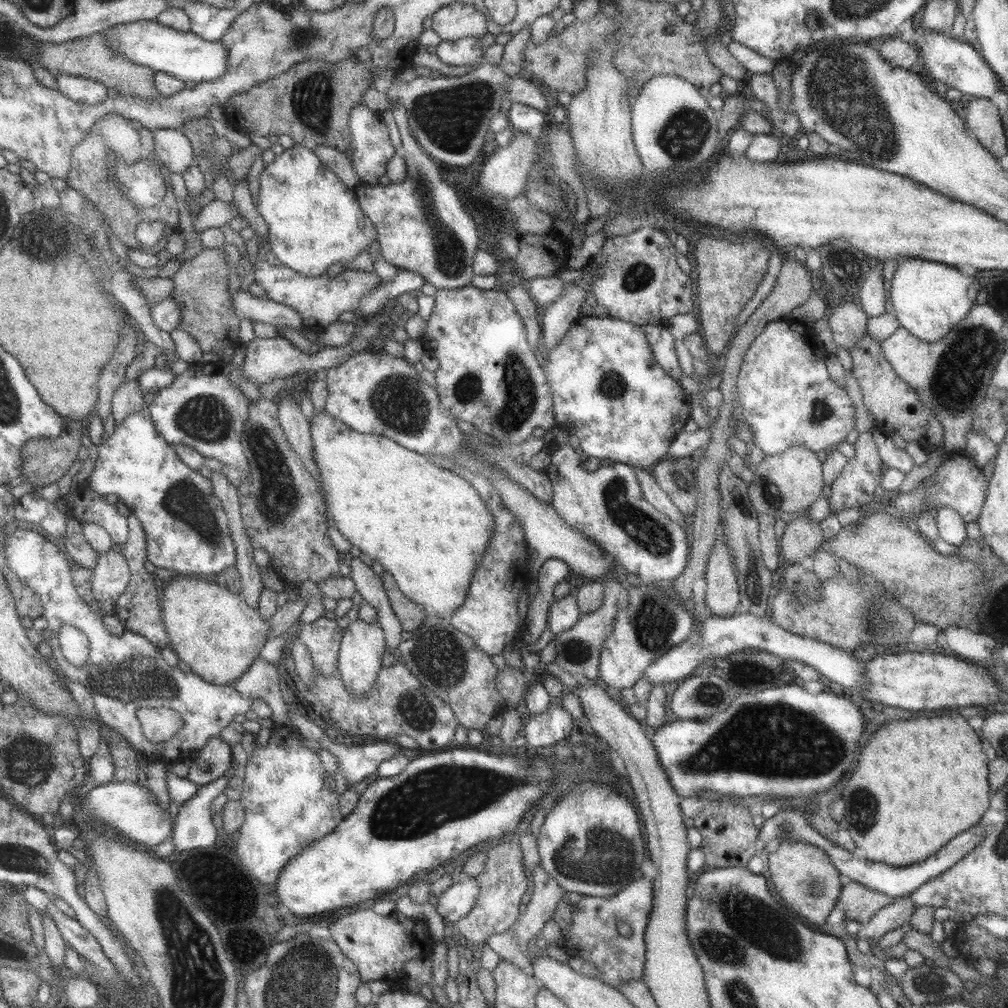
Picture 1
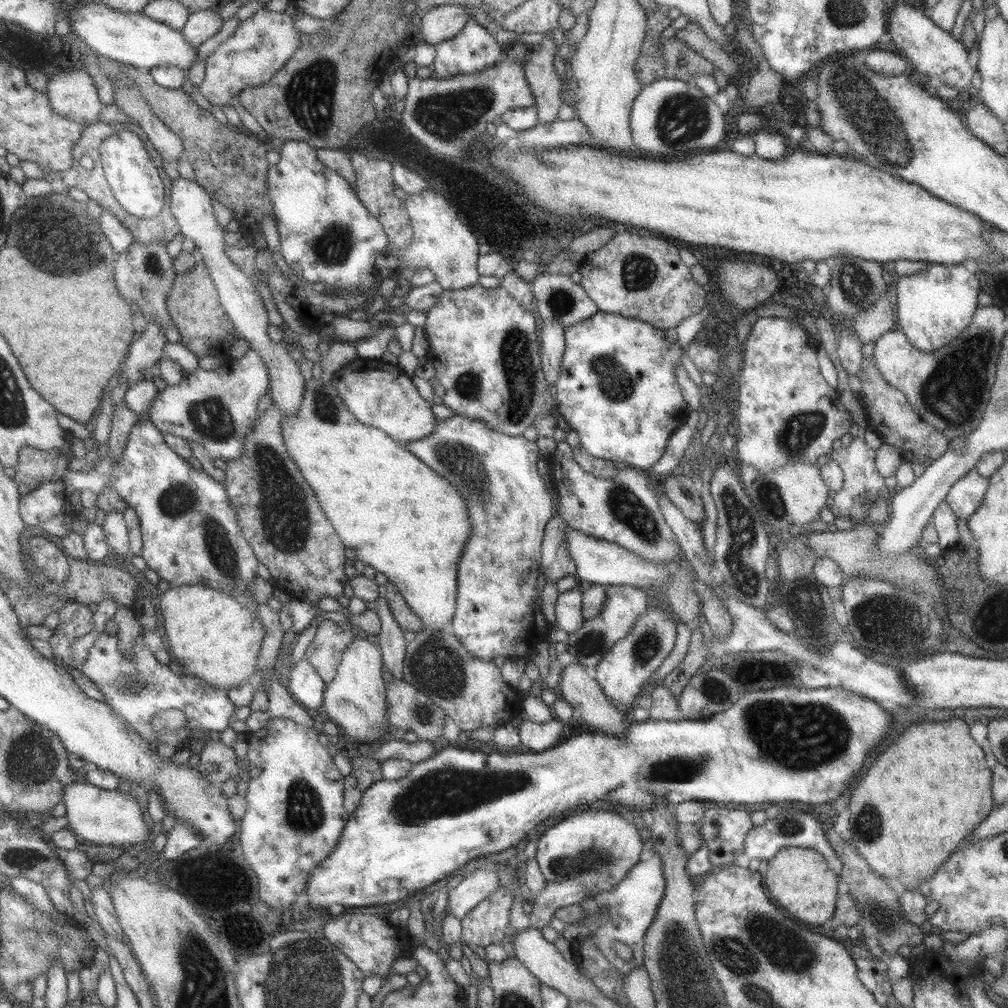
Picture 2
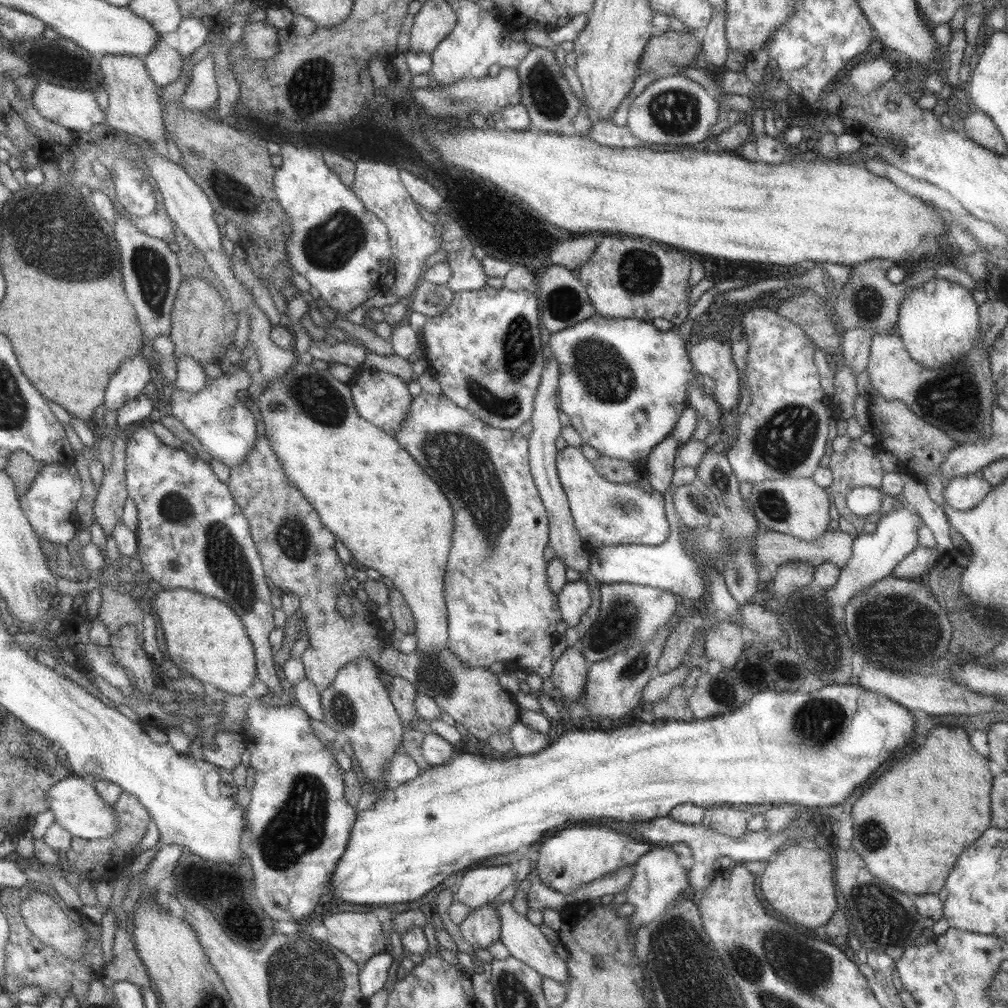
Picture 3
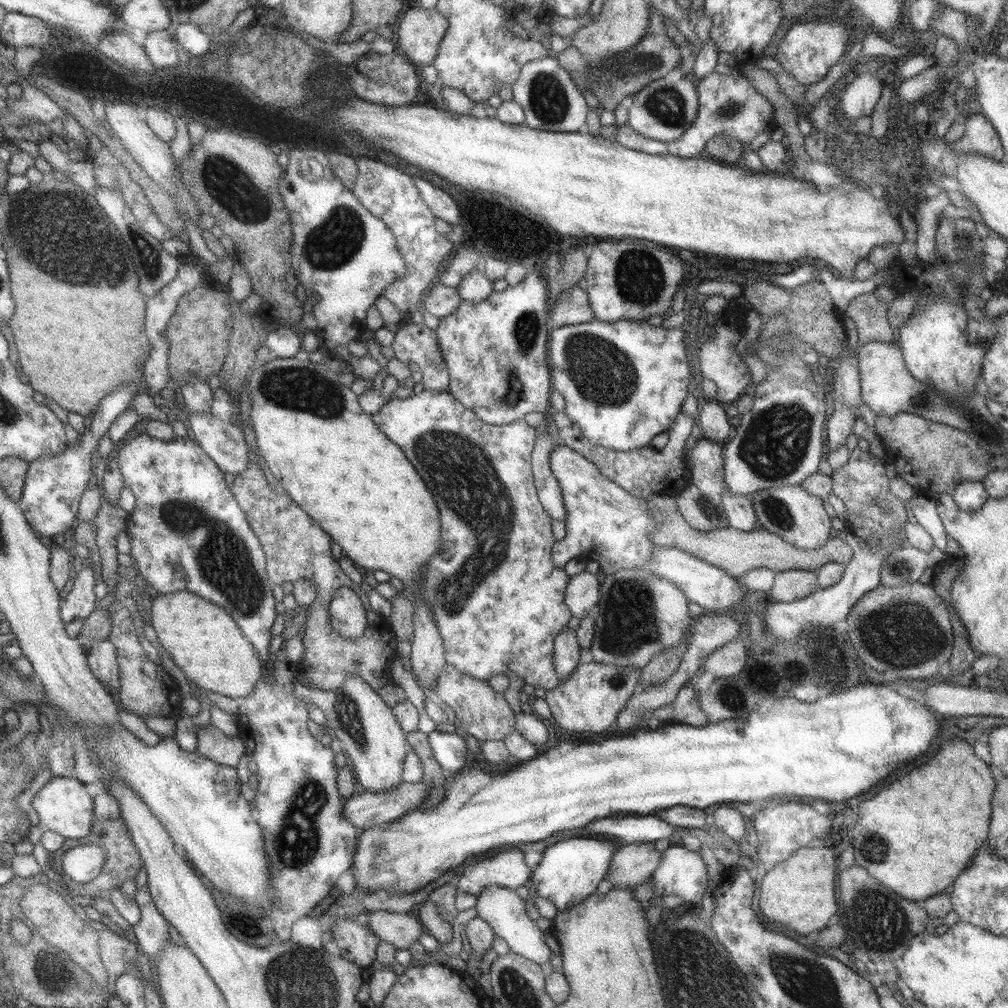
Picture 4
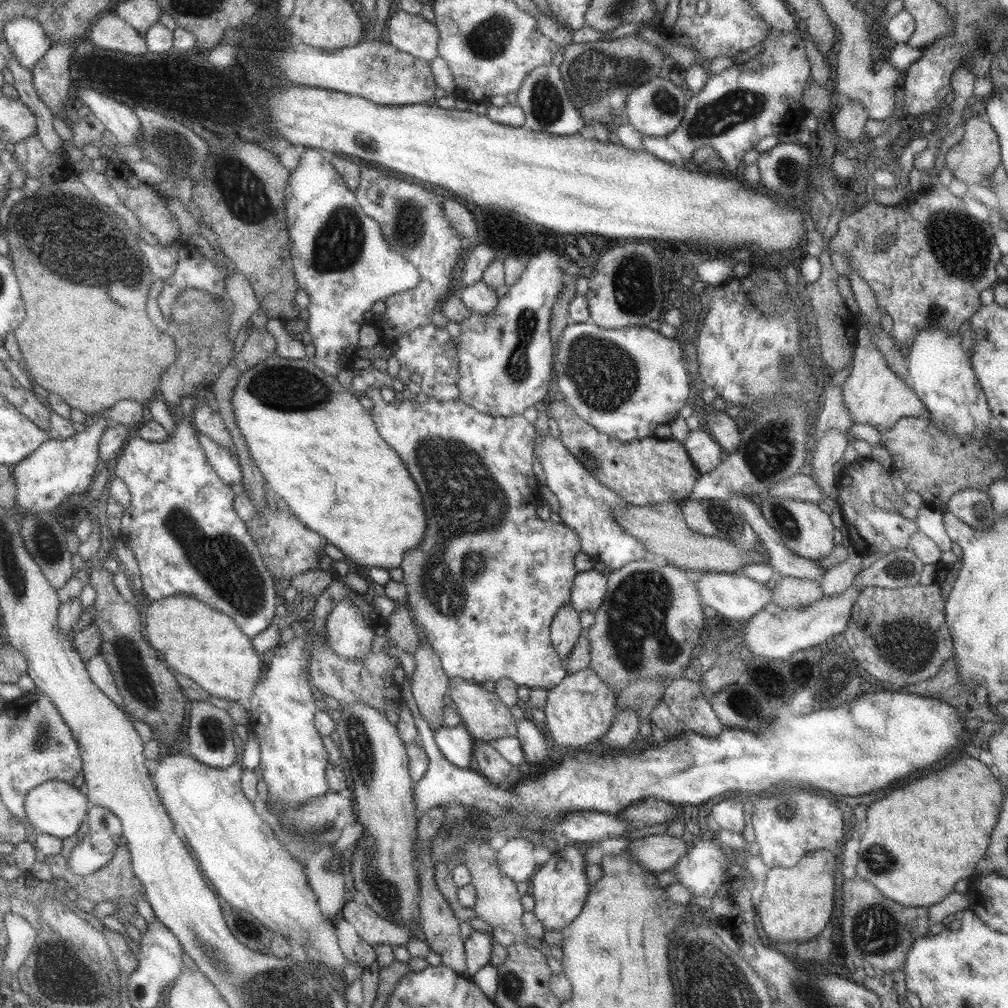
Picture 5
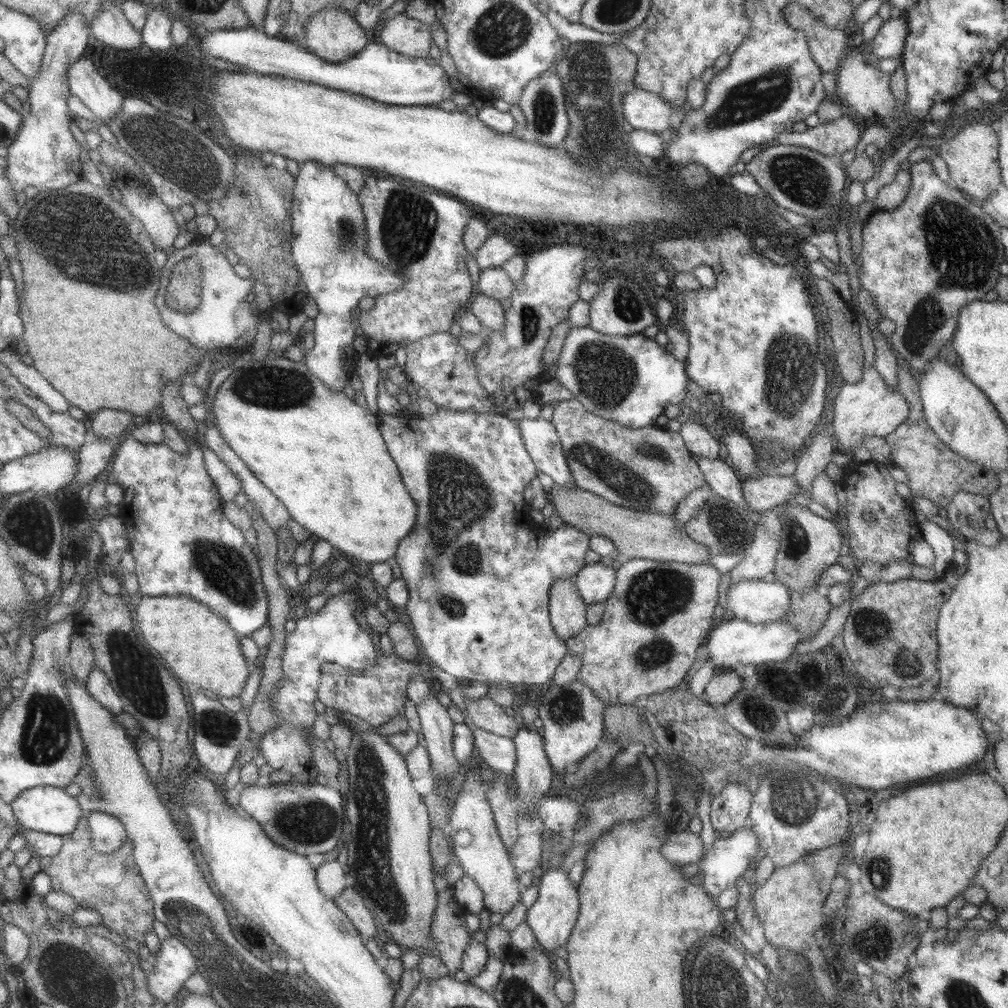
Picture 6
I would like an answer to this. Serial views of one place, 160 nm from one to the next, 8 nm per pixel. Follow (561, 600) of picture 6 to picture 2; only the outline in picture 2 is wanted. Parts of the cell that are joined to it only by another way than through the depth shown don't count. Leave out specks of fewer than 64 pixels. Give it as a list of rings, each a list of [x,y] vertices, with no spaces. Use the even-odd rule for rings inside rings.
[[[576,661],[575,663],[562,667],[556,693],[560,699],[565,700],[571,708],[579,712],[579,716],[589,726],[589,730],[593,728],[593,731],[613,735],[615,738],[618,738],[621,734],[625,734],[623,732],[623,715],[625,713],[617,710],[612,705],[603,694],[598,682],[587,675],[586,668],[581,663]]]

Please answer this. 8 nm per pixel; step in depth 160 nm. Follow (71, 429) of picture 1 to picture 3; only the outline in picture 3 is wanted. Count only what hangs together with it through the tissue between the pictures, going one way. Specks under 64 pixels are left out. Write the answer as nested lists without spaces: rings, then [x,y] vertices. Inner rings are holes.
[[[18,451],[8,460],[6,473],[15,480],[18,486],[19,497],[26,496],[30,492],[35,478],[39,476],[39,472],[43,470],[43,466],[47,464],[43,461],[37,461],[30,453]]]

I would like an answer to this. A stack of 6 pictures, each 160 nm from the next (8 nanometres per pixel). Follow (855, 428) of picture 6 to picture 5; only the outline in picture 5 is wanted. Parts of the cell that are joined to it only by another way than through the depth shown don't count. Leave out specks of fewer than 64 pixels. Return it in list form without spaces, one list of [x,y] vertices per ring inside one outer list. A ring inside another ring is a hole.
[[[860,323],[855,333],[854,356],[851,371],[840,386],[843,404],[855,424],[867,424],[881,432],[891,428],[900,418],[918,417],[926,411],[920,398],[911,390],[909,381],[899,378],[886,365],[879,349],[870,339],[870,332]]]

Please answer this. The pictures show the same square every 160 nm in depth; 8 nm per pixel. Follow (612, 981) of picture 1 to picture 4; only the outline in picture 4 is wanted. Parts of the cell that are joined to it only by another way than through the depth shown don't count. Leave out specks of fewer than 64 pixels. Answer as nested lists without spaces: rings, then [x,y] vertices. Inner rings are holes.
[[[672,844],[662,851],[660,865],[650,876],[654,896],[680,896],[684,902],[699,905],[707,888],[707,871],[697,851]]]

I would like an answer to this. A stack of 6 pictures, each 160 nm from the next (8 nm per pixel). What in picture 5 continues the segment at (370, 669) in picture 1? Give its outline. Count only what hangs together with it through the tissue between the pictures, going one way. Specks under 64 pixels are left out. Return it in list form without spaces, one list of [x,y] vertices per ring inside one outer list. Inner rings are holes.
[[[362,702],[342,704],[339,708],[340,722],[335,725],[339,736],[340,754],[347,760],[353,789],[349,793],[353,797],[356,811],[356,822],[363,827],[361,834],[353,844],[349,868],[352,874],[354,889],[361,892],[363,902],[379,917],[397,925],[407,927],[413,921],[413,908],[418,908],[418,875],[413,874],[415,860],[415,842],[408,828],[416,820],[413,802],[414,782],[408,774],[408,756],[404,742],[399,738],[396,726],[390,724],[383,712],[369,708]]]

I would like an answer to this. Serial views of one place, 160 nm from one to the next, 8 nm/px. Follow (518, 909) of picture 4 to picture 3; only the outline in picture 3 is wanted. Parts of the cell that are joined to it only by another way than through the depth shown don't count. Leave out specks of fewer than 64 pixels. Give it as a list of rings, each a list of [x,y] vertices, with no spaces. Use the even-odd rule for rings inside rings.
[[[502,902],[496,906],[497,915],[499,915],[500,923],[500,942],[508,951],[509,956],[527,964],[537,971],[539,976],[559,982],[559,984],[567,986],[567,967],[566,962],[561,960],[554,952],[554,947],[547,942],[545,936],[539,932],[538,926],[531,924],[527,916],[521,916],[515,912],[513,905],[509,902]]]

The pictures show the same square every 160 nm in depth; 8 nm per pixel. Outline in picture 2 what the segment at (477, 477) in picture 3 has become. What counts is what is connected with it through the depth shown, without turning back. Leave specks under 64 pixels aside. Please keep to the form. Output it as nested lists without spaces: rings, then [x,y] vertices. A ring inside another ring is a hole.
[[[460,414],[434,422],[433,432],[419,440],[407,442],[404,448],[433,472],[439,472],[463,496],[469,512],[471,532],[457,561],[455,612],[447,630],[456,636],[463,648],[479,660],[489,662],[495,656],[531,659],[537,643],[547,640],[547,624],[541,606],[535,603],[535,586],[540,574],[540,546],[546,522],[558,513],[537,473],[539,450],[523,436],[507,436],[491,430],[483,421]]]

